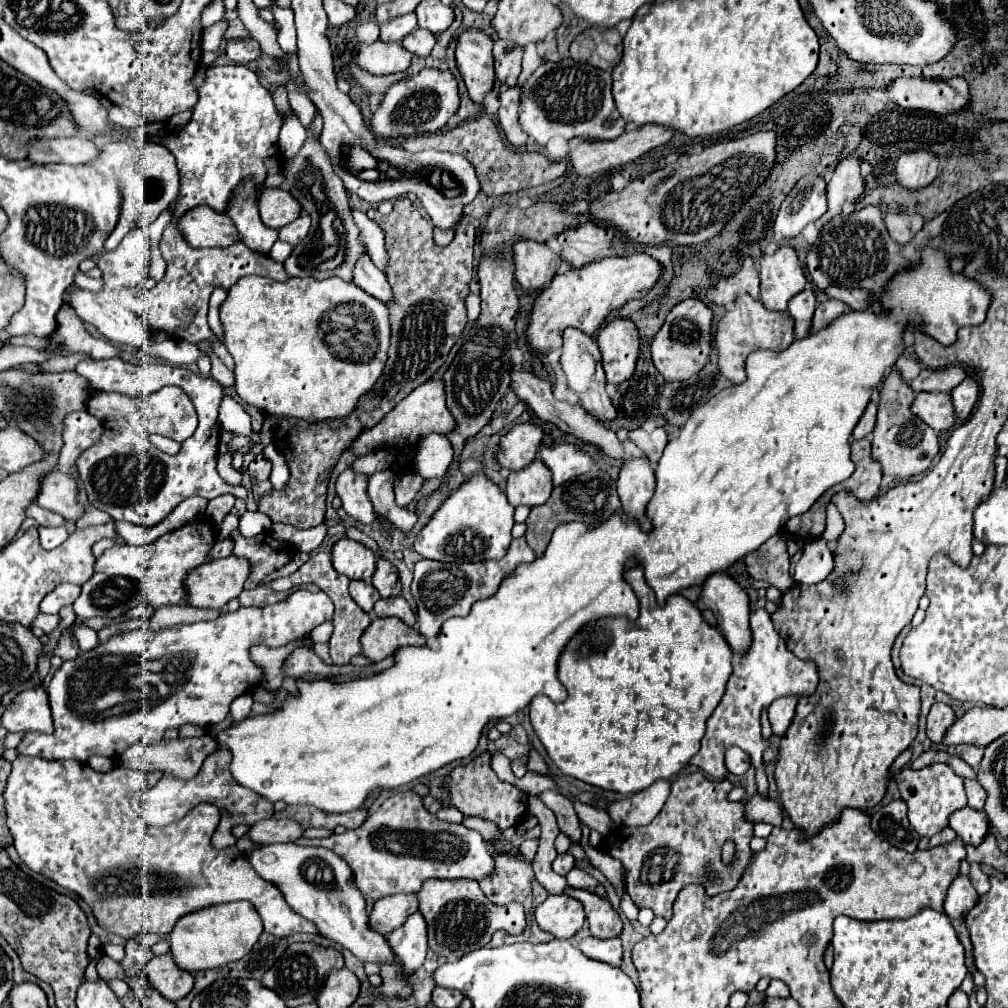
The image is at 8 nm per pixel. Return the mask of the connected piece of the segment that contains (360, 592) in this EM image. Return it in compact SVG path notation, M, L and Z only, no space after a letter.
M353 580L351 582L351 586L349 586L349 592L351 592L351 598L363 608L363 610L373 610L373 604L379 600L379 594L377 594L377 590L371 586L371 584L367 584L367 582L357 582L357 580Z

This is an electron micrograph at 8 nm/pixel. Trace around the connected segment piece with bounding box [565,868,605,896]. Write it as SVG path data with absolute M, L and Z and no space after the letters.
M573 868L567 876L565 876L567 884L573 886L573 888L583 888L583 890L589 890L589 892L595 892L597 896L605 896L605 888L591 876L587 874L585 870L581 868Z

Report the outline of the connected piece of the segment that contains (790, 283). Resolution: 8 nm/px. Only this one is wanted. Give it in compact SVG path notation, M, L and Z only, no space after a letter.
M779 246L773 254L761 256L761 302L769 310L787 310L789 300L807 284L797 252Z

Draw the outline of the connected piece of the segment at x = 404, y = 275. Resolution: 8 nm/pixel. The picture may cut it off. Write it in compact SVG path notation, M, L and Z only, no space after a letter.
M409 198L395 200L393 212L389 216L381 218L377 210L369 210L367 216L383 220L381 228L385 232L389 252L387 278L393 288L393 302L389 304L389 358L373 390L363 394L357 400L355 410L347 416L329 418L325 422L305 422L301 418L289 416L279 418L273 432L273 444L279 446L291 476L283 490L273 488L257 502L257 510L267 514L271 522L283 522L295 528L313 528L325 520L327 484L339 456L349 450L363 430L373 428L409 392L427 382L441 368L449 350L457 342L457 336L467 324L465 296L469 294L475 246L475 230L469 230L471 222L461 218L451 244L437 246L433 240L431 220L425 220L421 212L413 208Z

